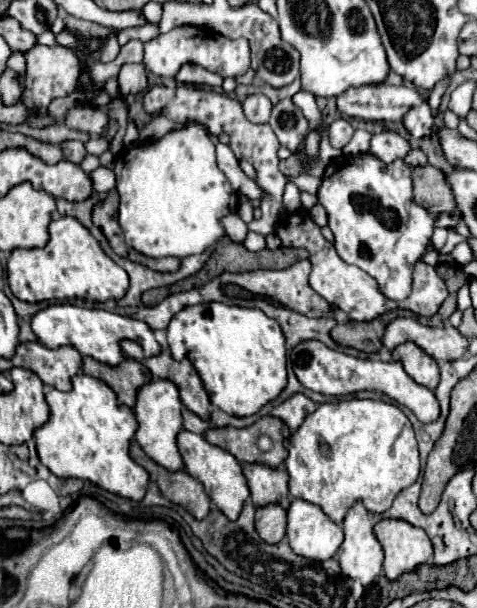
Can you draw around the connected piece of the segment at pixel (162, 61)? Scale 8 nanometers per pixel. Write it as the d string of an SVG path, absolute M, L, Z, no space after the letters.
M180 26L166 34L160 34L158 38L144 44L144 64L146 68L162 78L174 78L184 64L198 64L210 72L222 74L224 78L234 78L238 74L244 74L250 68L250 48L246 48L246 40L238 38L226 38L212 30L212 38L208 34L208 28L204 26Z

